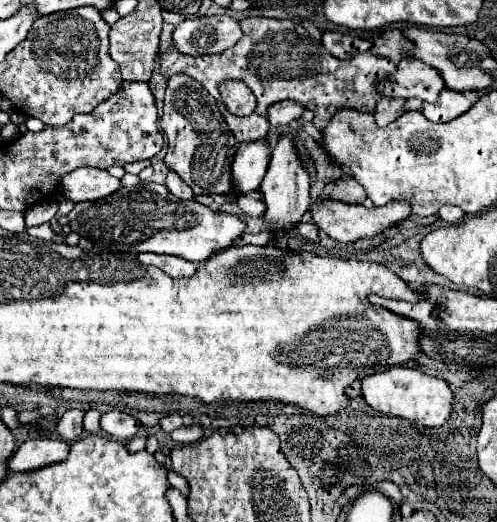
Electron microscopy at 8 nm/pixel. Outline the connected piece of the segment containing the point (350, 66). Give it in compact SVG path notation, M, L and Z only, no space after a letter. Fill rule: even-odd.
M247 17L243 19L243 39L235 43L231 49L217 55L185 55L171 45L165 53L159 55L159 71L165 77L175 73L187 73L197 79L217 101L229 129L237 137L237 141L257 141L267 135L267 109L285 99L293 99L303 103L309 111L315 113L315 127L323 129L325 123L333 117L333 113L341 107L373 113L375 105L383 95L377 91L377 85L385 81L391 73L397 71L397 65L389 59L381 59L375 55L357 55L351 61L335 59L325 51L321 43L317 43L301 23L287 19L265 19L265 17ZM227 79L243 81L253 95L257 97L257 107L251 115L237 117L231 115L222 102L219 85Z

